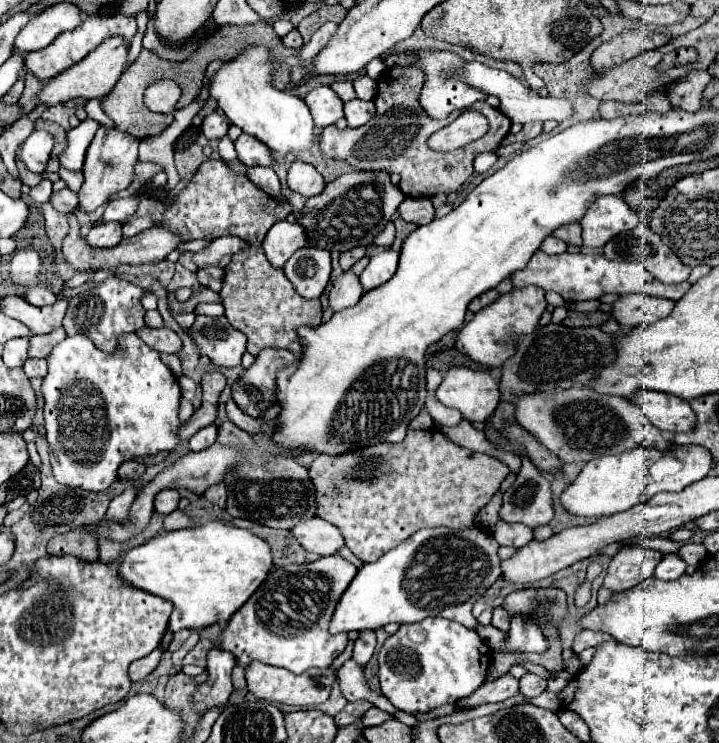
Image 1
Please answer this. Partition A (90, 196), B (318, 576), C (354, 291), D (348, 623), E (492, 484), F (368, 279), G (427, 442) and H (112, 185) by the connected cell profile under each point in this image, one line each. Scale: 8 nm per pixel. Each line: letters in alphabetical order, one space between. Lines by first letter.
A H
B
C
D
E G
F

